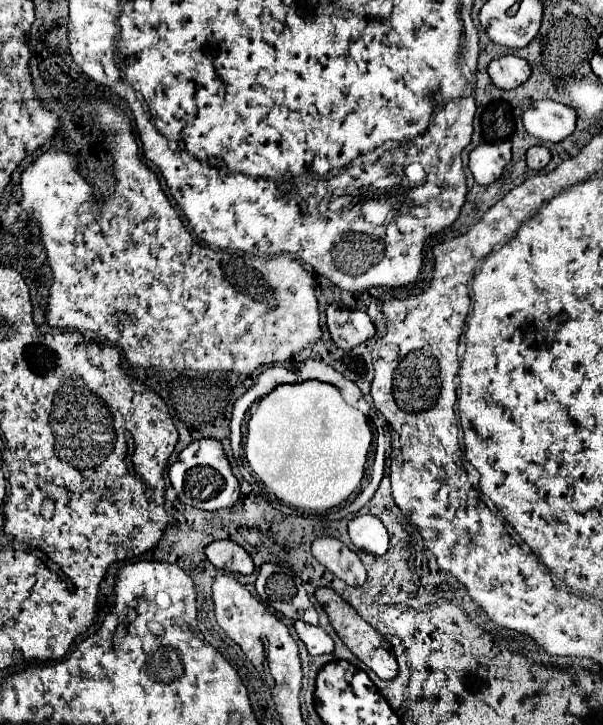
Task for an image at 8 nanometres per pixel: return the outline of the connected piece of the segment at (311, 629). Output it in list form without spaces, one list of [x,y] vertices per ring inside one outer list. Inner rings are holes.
[[[295,621],[295,629],[299,639],[307,645],[309,655],[317,657],[317,655],[325,655],[333,651],[333,639],[325,633],[323,627],[319,625],[309,625],[303,621]]]

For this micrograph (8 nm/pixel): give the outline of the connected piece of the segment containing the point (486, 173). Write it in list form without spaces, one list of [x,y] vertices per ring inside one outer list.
[[[481,143],[469,155],[469,169],[479,185],[491,185],[497,181],[511,161],[511,143]]]

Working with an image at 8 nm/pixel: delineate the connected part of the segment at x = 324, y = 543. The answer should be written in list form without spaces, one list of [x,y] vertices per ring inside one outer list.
[[[321,537],[313,541],[313,555],[315,559],[343,579],[347,585],[363,585],[367,579],[367,571],[357,557],[345,543],[331,537]]]

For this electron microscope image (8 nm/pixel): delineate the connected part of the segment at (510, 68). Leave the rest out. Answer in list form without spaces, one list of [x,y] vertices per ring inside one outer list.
[[[505,55],[501,59],[491,61],[487,71],[489,71],[491,81],[503,91],[511,91],[523,85],[527,77],[531,75],[531,67],[527,65],[527,61],[515,55]]]

